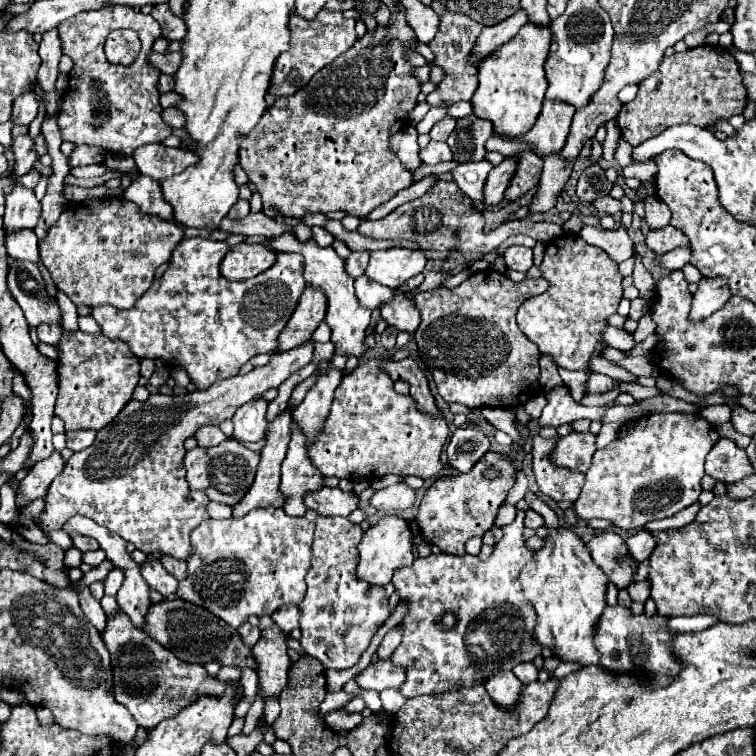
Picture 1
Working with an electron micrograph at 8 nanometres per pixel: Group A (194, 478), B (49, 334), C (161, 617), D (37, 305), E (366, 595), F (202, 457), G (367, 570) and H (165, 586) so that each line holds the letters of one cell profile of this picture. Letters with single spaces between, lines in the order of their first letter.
A F
B
C
D
E
G
H

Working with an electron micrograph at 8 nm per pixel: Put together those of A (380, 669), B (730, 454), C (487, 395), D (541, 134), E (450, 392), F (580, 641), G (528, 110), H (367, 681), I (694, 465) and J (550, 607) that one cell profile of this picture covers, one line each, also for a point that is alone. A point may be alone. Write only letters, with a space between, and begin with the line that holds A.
A H
B
C E
D
F J
G
I

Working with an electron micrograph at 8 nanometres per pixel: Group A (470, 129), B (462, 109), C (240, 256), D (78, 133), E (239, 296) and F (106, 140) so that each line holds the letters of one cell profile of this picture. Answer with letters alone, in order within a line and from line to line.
A
B
C
D F
E

